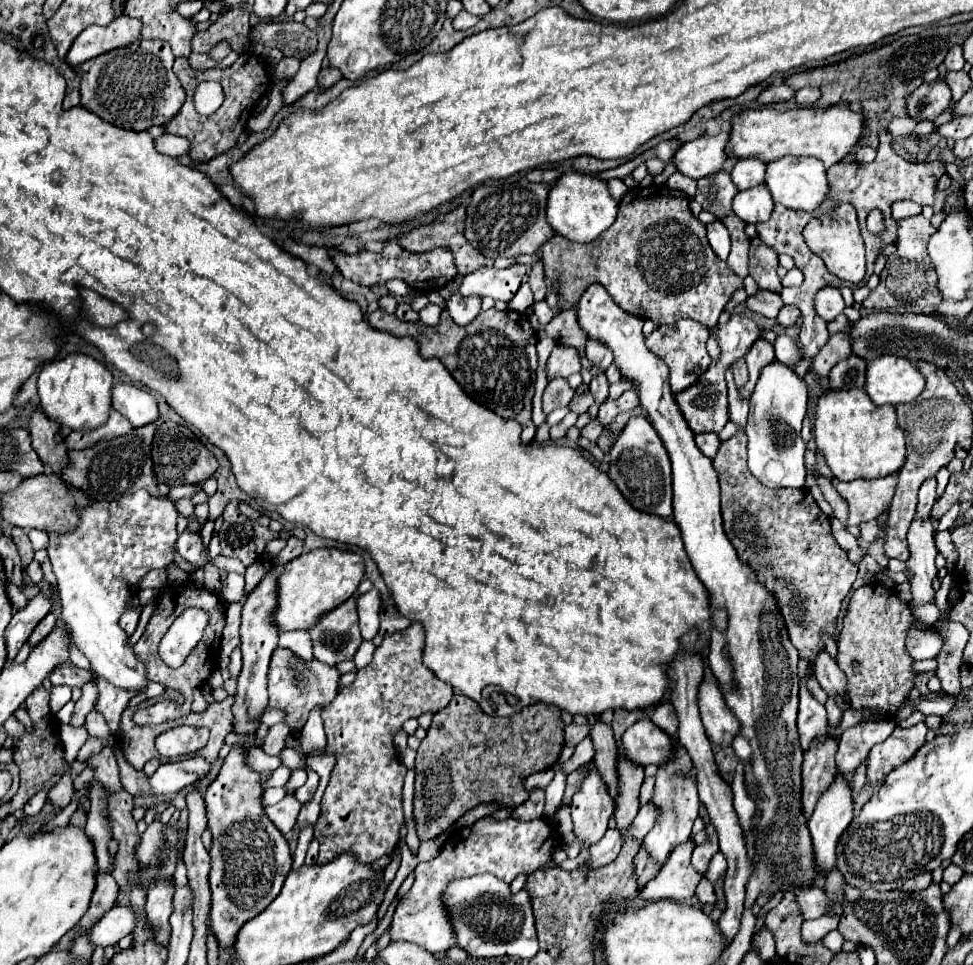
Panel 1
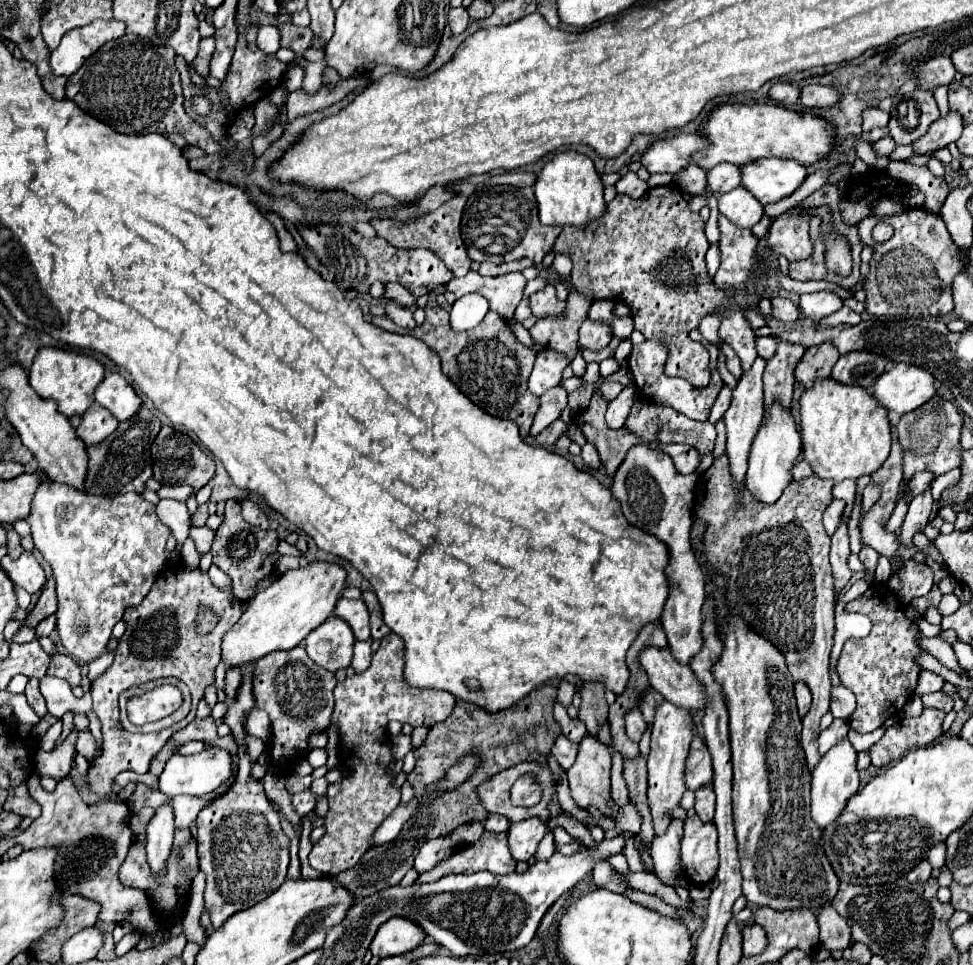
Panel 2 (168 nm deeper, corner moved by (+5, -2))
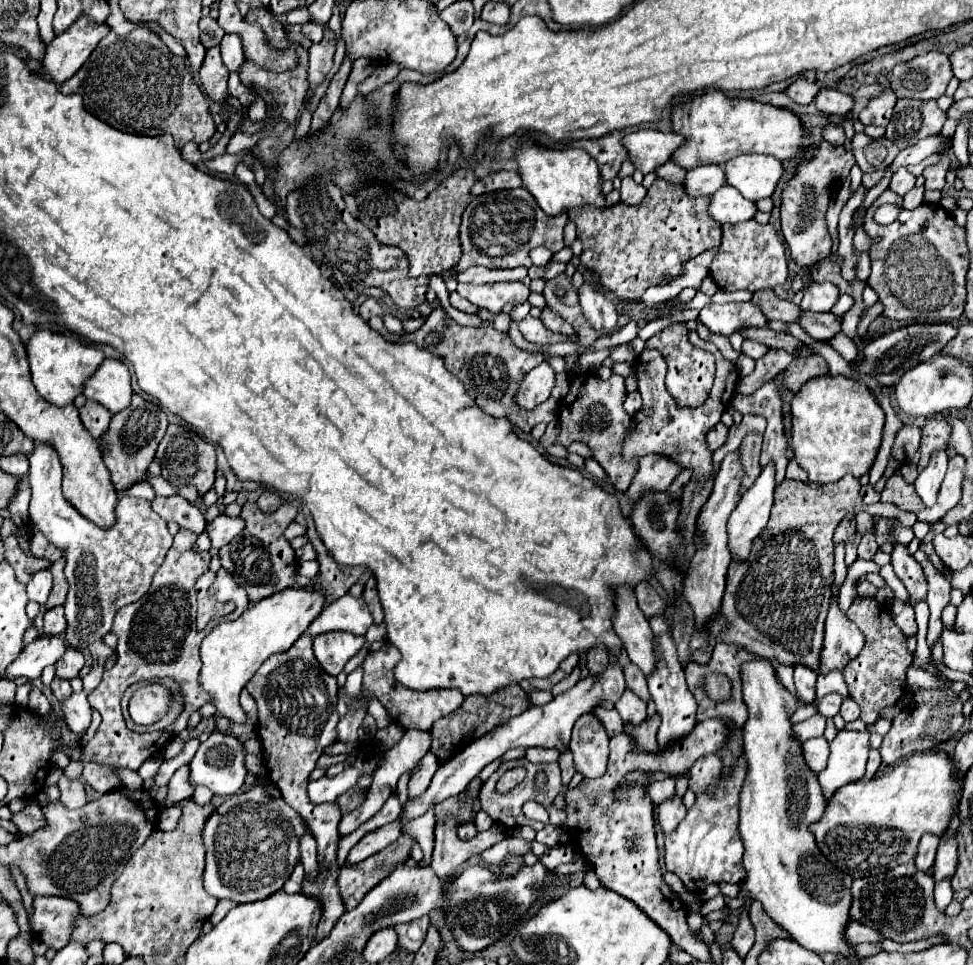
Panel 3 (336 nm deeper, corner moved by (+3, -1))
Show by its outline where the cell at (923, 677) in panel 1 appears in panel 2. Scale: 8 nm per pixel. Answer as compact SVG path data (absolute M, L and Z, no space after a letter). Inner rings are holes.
M937 691L931 694L921 696L924 708L936 708L949 713L953 710L953 699L943 691Z

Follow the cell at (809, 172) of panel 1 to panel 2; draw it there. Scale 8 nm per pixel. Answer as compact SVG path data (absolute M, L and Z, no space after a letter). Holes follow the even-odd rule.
M760 158L740 166L742 186L760 202L770 204L790 196L806 180L806 168L796 160Z

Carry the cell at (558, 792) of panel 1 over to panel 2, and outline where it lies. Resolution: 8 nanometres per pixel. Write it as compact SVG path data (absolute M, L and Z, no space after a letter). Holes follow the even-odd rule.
M536 818L512 824L508 830L508 848L514 860L530 860L538 848L538 842L548 832L548 826Z

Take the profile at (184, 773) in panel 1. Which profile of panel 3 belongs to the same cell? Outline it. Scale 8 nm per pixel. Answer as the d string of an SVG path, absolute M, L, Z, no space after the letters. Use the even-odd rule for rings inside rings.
M218 731L210 733L208 741L200 743L196 755L192 757L192 761L188 763L190 767L190 783L192 787L198 785L206 785L214 795L220 797L228 797L238 793L238 789L244 783L246 777L246 767L244 767L244 755L242 755L242 745L236 737L232 735L222 735Z

